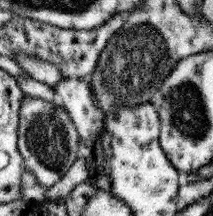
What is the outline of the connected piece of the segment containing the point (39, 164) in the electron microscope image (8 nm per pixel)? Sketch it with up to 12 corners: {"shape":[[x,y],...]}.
{"shape":[[24,95],[16,148],[51,188],[81,157],[58,99]]}

